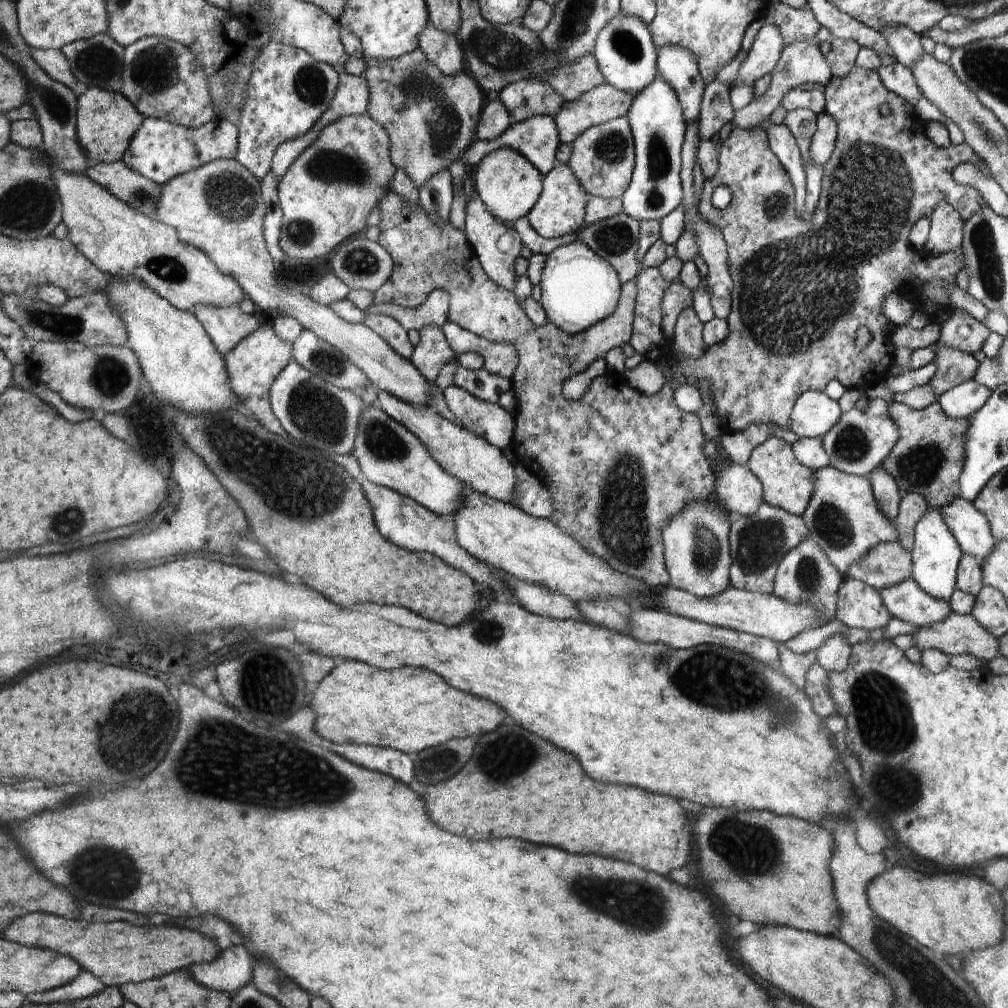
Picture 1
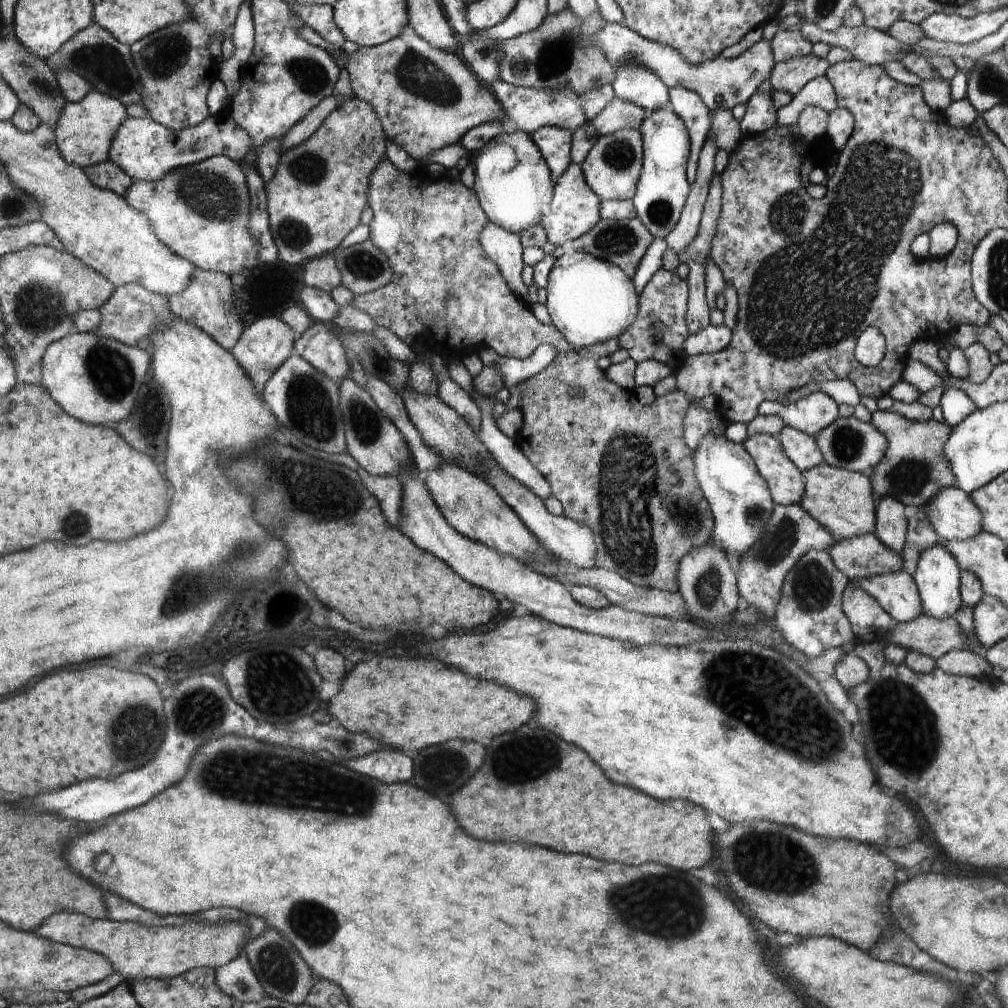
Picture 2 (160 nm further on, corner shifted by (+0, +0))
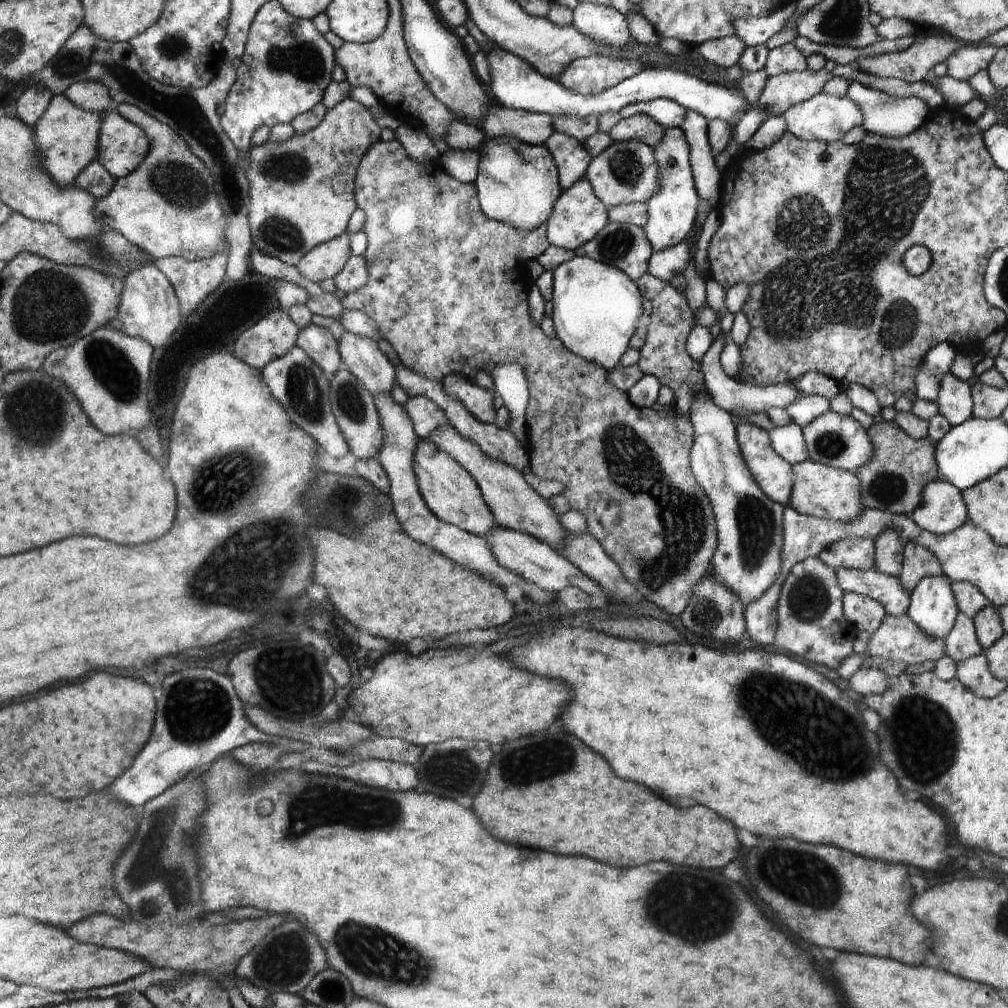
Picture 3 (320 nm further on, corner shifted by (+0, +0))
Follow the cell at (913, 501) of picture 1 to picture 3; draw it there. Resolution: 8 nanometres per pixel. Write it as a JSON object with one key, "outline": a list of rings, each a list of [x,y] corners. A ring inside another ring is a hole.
{"outline":[[[909,541],[905,543],[904,562],[900,572],[900,584],[906,592],[912,593],[916,584],[924,576],[940,576],[943,574],[939,559],[934,556],[931,550],[920,546],[918,542]]]}

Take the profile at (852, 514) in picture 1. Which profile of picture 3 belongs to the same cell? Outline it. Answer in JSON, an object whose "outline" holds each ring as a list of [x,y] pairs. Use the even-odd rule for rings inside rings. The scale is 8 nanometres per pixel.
{"outline":[[[810,460],[794,464],[795,475],[792,486],[791,506],[799,514],[811,515],[838,522],[850,522],[865,509],[860,498],[860,482],[858,476],[849,471],[836,469]]]}

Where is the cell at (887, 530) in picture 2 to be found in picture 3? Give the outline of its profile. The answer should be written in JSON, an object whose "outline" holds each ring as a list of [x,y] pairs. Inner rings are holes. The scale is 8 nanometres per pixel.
{"outline":[[[884,530],[874,540],[874,547],[874,569],[890,576],[899,576],[904,562],[905,543],[900,540],[898,530]]]}

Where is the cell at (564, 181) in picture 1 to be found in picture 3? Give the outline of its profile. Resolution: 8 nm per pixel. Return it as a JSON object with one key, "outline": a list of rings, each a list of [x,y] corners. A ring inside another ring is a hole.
{"outline":[[[580,178],[575,185],[562,190],[559,201],[555,203],[554,212],[547,221],[547,238],[551,246],[563,250],[574,251],[586,242],[592,241],[596,234],[607,227],[610,211],[606,204],[595,195],[594,188],[587,178]]]}

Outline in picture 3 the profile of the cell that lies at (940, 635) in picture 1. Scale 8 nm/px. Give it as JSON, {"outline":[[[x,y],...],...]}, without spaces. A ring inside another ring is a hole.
{"outline":[[[887,614],[880,624],[880,628],[870,636],[868,646],[866,646],[866,656],[868,656],[868,667],[878,669],[880,664],[892,660],[892,662],[904,662],[906,665],[918,664],[926,660],[937,661],[943,656],[945,640],[934,640],[926,636],[916,622],[910,620],[910,616],[890,616]]]}

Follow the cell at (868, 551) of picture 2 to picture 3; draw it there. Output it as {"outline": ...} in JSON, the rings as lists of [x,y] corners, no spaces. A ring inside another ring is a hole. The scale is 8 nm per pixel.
{"outline":[[[846,538],[828,546],[819,558],[834,571],[838,568],[866,571],[874,569],[874,556],[876,556],[874,540]]]}

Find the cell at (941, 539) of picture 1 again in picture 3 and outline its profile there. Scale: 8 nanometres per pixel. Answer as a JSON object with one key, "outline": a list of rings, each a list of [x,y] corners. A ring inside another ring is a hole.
{"outline":[[[946,574],[940,576],[924,576],[910,595],[910,608],[906,612],[910,616],[912,622],[916,622],[916,626],[930,638],[934,640],[945,640],[950,630],[954,627],[956,616],[958,616],[958,604],[956,598],[952,594],[952,582]]]}

